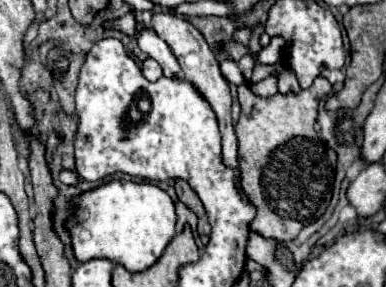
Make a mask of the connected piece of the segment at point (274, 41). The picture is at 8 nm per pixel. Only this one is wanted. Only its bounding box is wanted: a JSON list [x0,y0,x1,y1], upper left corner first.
[257,36,285,64]

